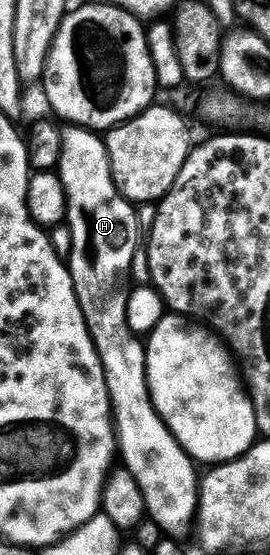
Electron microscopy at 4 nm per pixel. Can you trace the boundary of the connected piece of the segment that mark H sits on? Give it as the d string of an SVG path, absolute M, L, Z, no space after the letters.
M66 126L62 128L62 157L58 163L56 169L57 175L62 178L62 185L66 191L66 220L68 221L68 227L72 234L72 250L68 257L68 267L70 270L70 277L74 283L74 289L78 295L78 301L82 307L82 313L86 319L86 325L90 331L90 337L92 342L96 346L98 351L98 357L102 360L102 365L106 371L106 381L108 382L108 390L110 391L110 407L114 414L114 422L116 425L116 442L120 447L120 456L126 459L124 464L125 471L130 473L136 483L140 486L140 490L144 494L144 502L146 503L146 511L151 521L155 520L160 527L163 528L165 535L170 538L183 538L190 532L190 523L195 523L196 517L200 512L200 472L196 467L195 461L190 459L190 455L182 449L178 439L170 433L170 427L165 424L160 418L160 414L154 409L154 403L150 397L150 386L148 384L148 378L146 377L146 344L143 343L133 329L129 326L129 300L130 292L128 289L132 284L131 268L133 266L133 258L140 252L140 240L138 244L138 216L136 213L135 205L131 204L130 201L124 199L120 193L118 193L118 187L114 181L114 175L112 174L112 166L110 165L110 159L108 158L108 150L106 149L105 139L97 131L89 128L80 128L77 126Z

